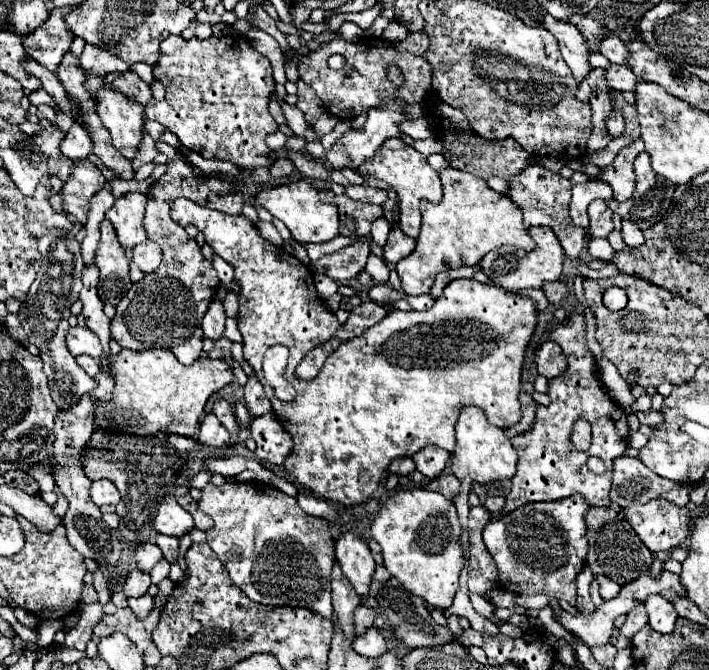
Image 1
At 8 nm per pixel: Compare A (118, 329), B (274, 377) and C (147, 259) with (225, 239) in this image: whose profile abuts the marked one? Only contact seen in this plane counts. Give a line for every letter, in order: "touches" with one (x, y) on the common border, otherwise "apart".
A: touches (197, 205)
B: touches (275, 344)
C: apart

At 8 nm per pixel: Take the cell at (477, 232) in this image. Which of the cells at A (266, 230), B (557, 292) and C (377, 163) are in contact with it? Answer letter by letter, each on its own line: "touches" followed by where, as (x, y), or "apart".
A: apart
B: apart
C: touches (430, 202)

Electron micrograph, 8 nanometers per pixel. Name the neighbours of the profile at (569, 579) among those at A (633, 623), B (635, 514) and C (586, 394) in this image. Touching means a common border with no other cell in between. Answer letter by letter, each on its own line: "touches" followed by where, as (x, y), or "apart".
A: apart
B: apart
C: touches (546, 500)

